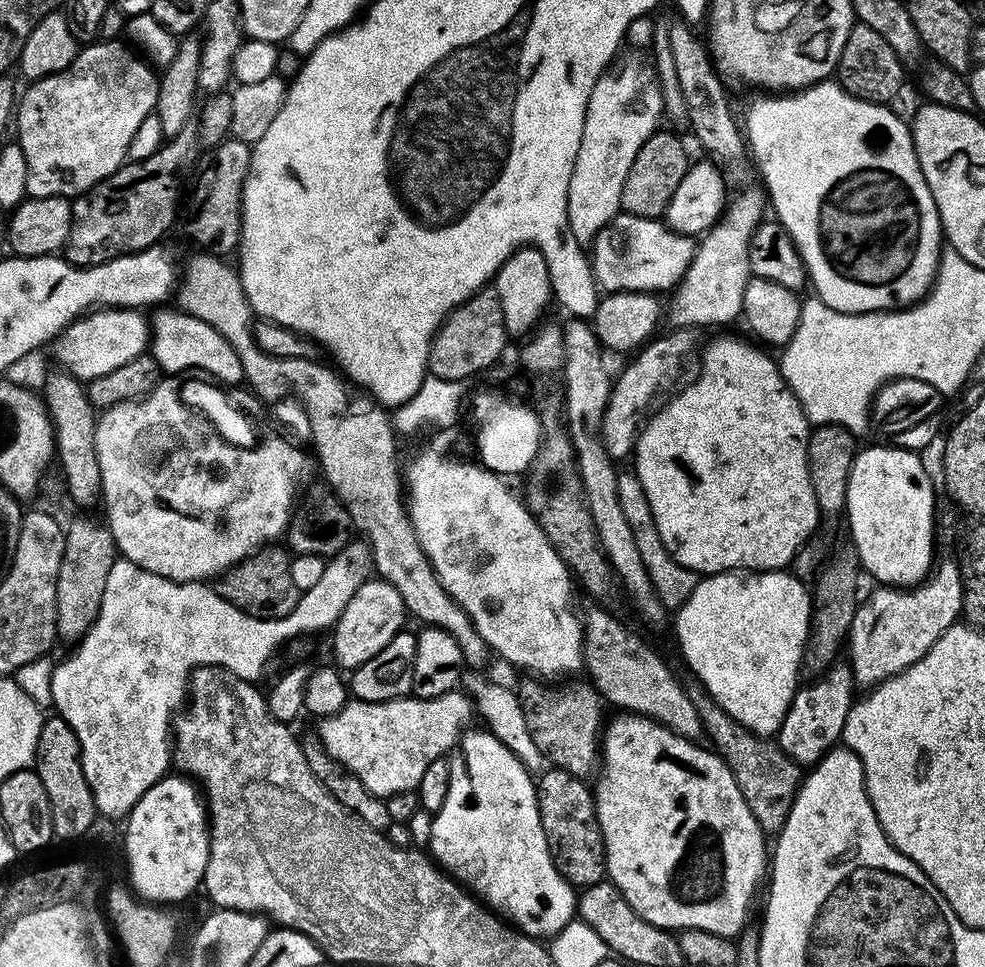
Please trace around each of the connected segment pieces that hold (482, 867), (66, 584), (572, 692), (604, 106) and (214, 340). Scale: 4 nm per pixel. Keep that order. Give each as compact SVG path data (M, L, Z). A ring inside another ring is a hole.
M472 731L461 735L458 747L448 760L450 786L442 810L435 812L432 818L431 855L447 875L475 893L491 911L511 922L524 935L553 938L577 915L578 892L558 874L550 858L546 834L542 834L533 773L506 745L498 742L493 732Z
M80 514L77 520L66 524L62 566L58 566L58 594L56 595L56 635L61 641L79 642L98 618L102 594L106 590L106 578L110 578L110 566L118 559L116 543L107 523L91 520L88 514Z
M528 678L528 681L518 688L518 695L522 710L526 714L526 726L530 726L530 738L534 738L534 746L538 746L541 757L551 767L561 768L577 776L579 780L587 781L597 775L602 763L602 725L606 716L603 716L605 705L600 693L589 683L583 683L572 684L569 688L551 688L548 685L551 683L543 679Z
M640 56L622 60L600 75L590 94L586 122L582 126L582 142L570 174L568 225L574 238L585 246L591 245L621 211L622 186L626 174L630 174L630 162L634 162L638 150L642 150L642 142L661 127L660 118L665 115L663 92L655 67Z
M168 307L153 311L156 313L151 313L150 316L150 355L158 362L161 373L185 374L191 368L201 368L202 371L209 372L204 374L221 385L241 383L244 371L238 350L234 350L234 346L230 346L230 342L226 342L226 338L222 338L222 334L218 334L214 326L206 326L206 322L175 307Z

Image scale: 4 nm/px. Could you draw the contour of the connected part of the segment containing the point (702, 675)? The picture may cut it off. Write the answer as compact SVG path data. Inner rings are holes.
M733 570L730 572L714 572L697 579L690 598L681 608L675 609L676 616L676 640L680 643L680 652L688 663L688 668L693 672L695 679L699 681L705 692L712 697L730 718L737 720L742 726L746 726L756 736L765 738L775 737L782 726L782 718L786 718L786 710L794 698L801 679L800 662L804 659L804 650L808 643L808 628L812 625L812 593L809 585L801 577L788 570L773 570L770 572L753 572L751 570Z

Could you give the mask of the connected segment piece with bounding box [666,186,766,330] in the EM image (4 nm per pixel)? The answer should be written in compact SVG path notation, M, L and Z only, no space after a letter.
M749 186L737 196L740 197L733 204L731 201L725 207L719 221L703 233L696 245L696 257L671 293L672 309L667 309L666 320L672 328L703 330L707 324L728 324L741 319L742 294L746 292L746 282L753 277L748 247L765 219L766 192L763 187Z

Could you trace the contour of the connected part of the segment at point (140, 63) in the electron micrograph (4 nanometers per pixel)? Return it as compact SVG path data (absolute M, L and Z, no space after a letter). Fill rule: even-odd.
M119 39L85 43L66 70L31 81L28 89L19 93L14 109L14 132L16 128L20 135L16 135L18 143L26 158L25 190L29 197L75 198L117 172L128 160L130 142L138 126L156 111L160 82L147 59L137 55L127 43L120 43Z

